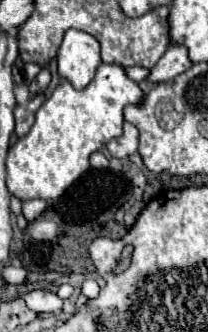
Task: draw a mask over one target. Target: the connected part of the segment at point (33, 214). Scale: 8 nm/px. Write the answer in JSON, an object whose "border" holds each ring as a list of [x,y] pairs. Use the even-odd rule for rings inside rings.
{"border":[[[31,199],[31,201],[23,203],[23,215],[29,223],[33,223],[39,215],[43,215],[43,211],[45,211],[45,201],[43,199]]]}

